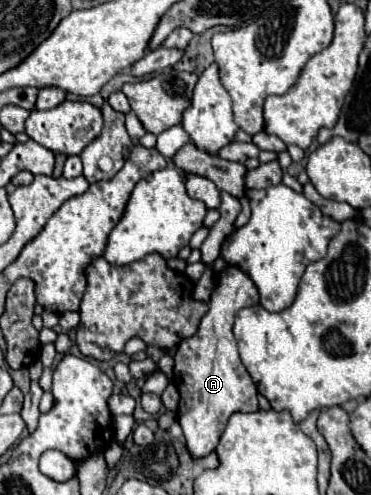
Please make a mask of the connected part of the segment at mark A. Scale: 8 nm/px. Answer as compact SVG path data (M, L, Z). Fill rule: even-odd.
M225 267L217 279L217 287L209 301L209 311L201 319L199 331L177 345L173 369L173 383L181 395L177 419L183 429L185 445L193 457L205 457L215 451L233 413L253 413L259 409L257 387L239 359L237 341L231 331L235 313L257 303L259 293L249 275L237 267Z

